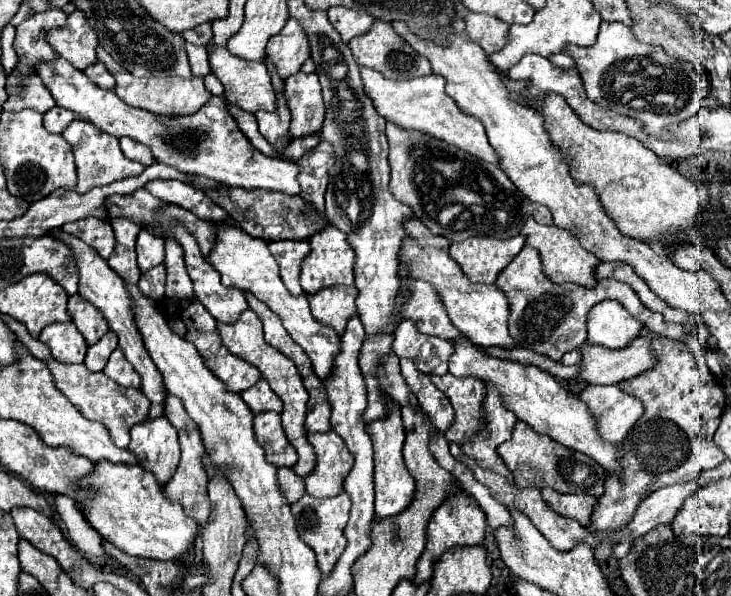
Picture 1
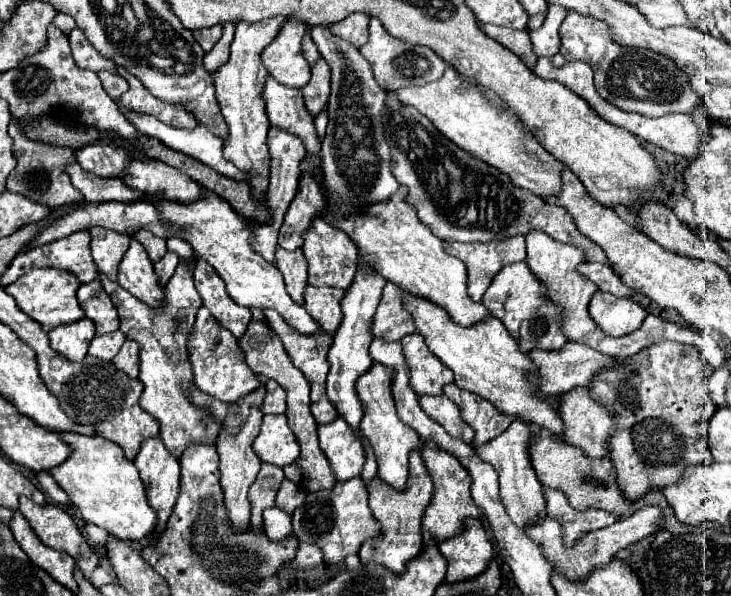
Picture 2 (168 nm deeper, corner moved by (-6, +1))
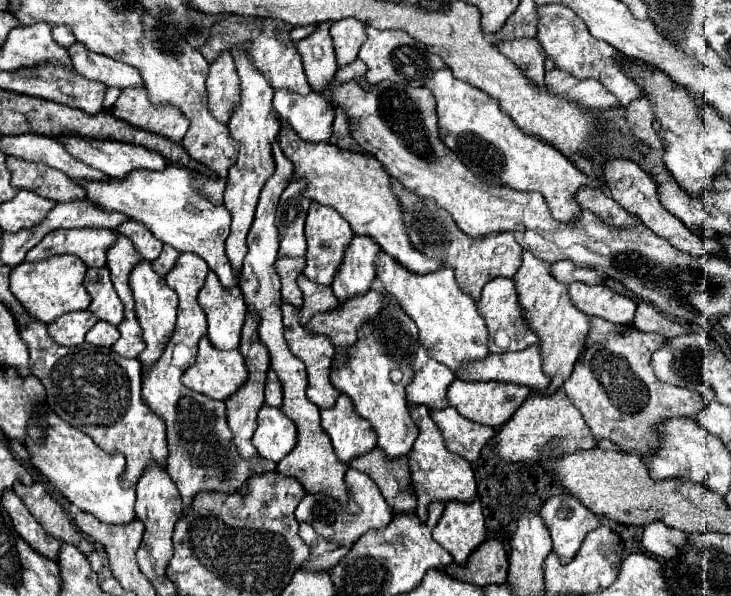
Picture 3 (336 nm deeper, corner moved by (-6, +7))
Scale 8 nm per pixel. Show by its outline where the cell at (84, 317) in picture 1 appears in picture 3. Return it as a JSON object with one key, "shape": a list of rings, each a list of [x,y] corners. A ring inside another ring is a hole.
{"shape":[[[88,268],[84,286],[92,296],[90,310],[100,320],[118,326],[124,318],[124,306],[122,306],[120,298],[116,296],[108,268]]]}

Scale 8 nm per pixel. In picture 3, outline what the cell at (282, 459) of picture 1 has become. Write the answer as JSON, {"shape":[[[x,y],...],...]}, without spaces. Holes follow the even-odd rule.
{"shape":[[[264,404],[252,444],[262,458],[280,462],[296,446],[296,426],[280,408]]]}

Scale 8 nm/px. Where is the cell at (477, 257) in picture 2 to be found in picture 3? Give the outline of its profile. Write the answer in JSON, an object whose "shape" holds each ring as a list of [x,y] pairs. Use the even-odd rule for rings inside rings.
{"shape":[[[394,180],[394,196],[398,196],[398,202],[402,204],[402,222],[406,224],[406,232],[410,236],[410,242],[420,252],[426,252],[426,256],[442,256],[448,266],[456,272],[458,286],[474,300],[480,300],[480,292],[486,282],[504,276],[512,278],[522,262],[522,248],[518,248],[518,242],[510,232],[486,236],[484,240],[474,240],[460,232],[460,228],[454,224],[448,212],[438,208],[434,200],[422,200],[420,196],[414,196],[414,192],[406,192],[398,180]]]}

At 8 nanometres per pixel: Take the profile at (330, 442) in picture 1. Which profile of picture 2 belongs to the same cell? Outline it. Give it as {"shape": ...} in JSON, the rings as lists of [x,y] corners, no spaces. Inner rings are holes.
{"shape":[[[336,418],[336,422],[326,426],[318,426],[318,438],[336,482],[346,482],[362,472],[366,460],[362,442],[342,418]]]}

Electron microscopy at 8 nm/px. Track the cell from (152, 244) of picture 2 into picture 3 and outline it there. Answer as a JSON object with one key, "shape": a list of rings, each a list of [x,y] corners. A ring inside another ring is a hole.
{"shape":[[[126,220],[126,224],[120,224],[120,226],[116,228],[116,232],[128,236],[128,238],[132,240],[132,244],[136,246],[136,250],[138,250],[148,262],[152,262],[154,258],[158,258],[160,252],[162,252],[162,246],[164,246],[164,244],[162,244],[158,238],[154,238],[154,234],[152,234],[150,230],[146,230],[142,224],[138,224],[138,222],[134,222],[134,220]]]}

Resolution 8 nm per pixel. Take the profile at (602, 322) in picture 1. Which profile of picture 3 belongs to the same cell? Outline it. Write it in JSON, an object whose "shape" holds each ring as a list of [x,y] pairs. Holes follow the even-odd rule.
{"shape":[[[574,282],[568,284],[568,288],[570,288],[572,304],[578,310],[586,312],[586,316],[598,316],[614,324],[632,324],[636,312],[634,300],[616,294],[604,284],[588,286],[584,282]]]}

